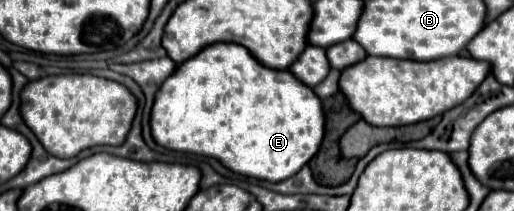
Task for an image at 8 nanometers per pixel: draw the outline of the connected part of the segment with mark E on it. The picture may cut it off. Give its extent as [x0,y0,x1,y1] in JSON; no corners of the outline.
[150,43,324,181]

